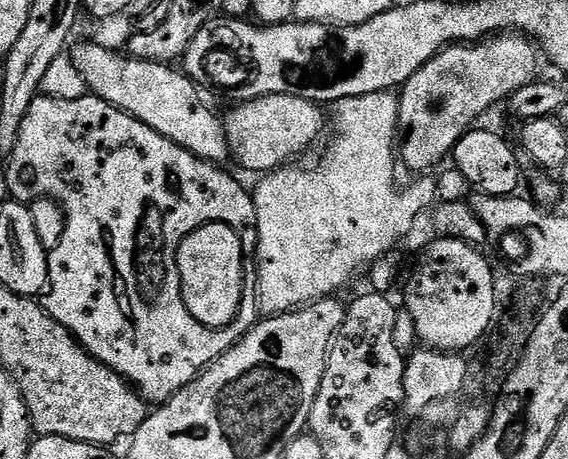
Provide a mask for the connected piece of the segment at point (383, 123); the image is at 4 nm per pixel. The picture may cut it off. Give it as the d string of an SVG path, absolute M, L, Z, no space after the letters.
M382 90L376 94L366 94L360 98L343 98L334 103L329 110L329 122L335 125L335 135L323 154L323 159L316 164L312 170L306 170L299 164L288 164L264 173L259 182L259 187L254 187L253 197L255 200L255 211L257 212L257 252L254 259L259 271L257 272L257 300L259 301L259 313L263 316L274 316L285 314L300 309L310 303L318 302L320 298L329 298L338 295L339 289L358 272L359 269L370 267L379 258L390 255L394 246L410 232L419 218L419 213L436 201L435 182L431 176L419 176L412 186L404 190L395 187L395 166L397 167L397 139L399 136L399 99L392 91Z

